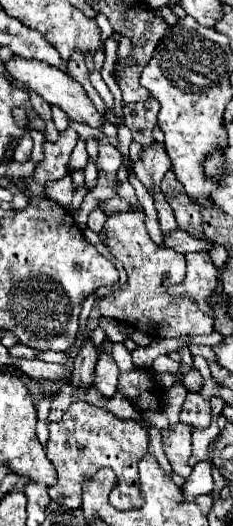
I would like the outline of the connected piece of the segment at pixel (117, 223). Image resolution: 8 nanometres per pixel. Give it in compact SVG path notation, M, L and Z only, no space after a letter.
M143 211L111 215L105 223L105 231L99 237L109 247L111 255L127 265L129 277L125 287L109 293L99 301L99 311L103 317L131 323L133 327L157 333L159 337L177 337L181 333L207 335L213 331L213 319L205 315L197 307L197 303L193 303L191 299L175 299L167 293L171 285L177 285L185 279L185 257L181 253L175 253L173 249L159 247L151 241L145 229Z

